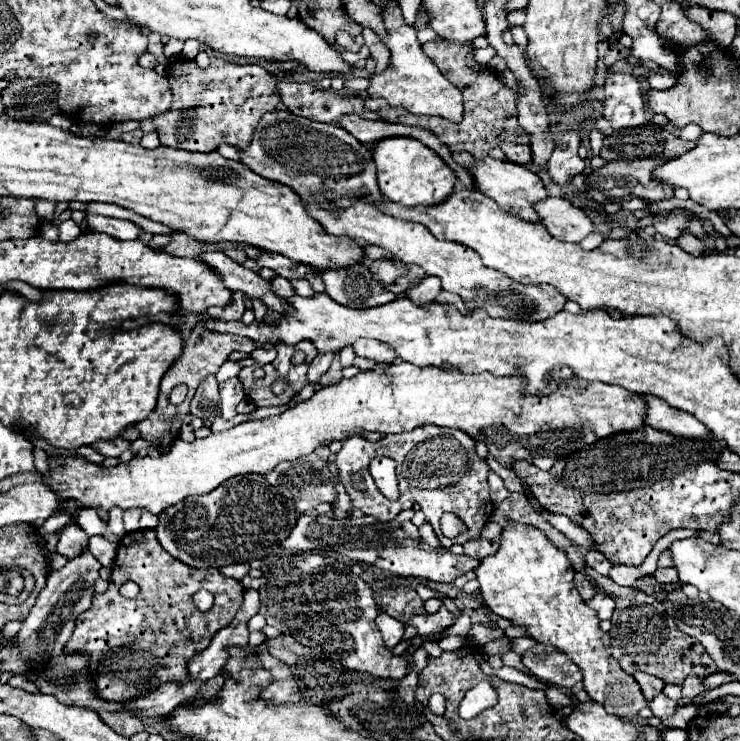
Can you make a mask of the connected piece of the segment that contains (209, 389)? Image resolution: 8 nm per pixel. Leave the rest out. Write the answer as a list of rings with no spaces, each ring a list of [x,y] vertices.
[[[207,376],[205,382],[199,384],[199,388],[191,400],[191,414],[207,420],[211,414],[217,412],[217,404],[219,404],[217,380],[215,380],[215,376]]]

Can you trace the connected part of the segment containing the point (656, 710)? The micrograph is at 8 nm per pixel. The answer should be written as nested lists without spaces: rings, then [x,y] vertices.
[[[657,694],[657,696],[653,698],[653,702],[649,704],[649,708],[653,710],[653,714],[655,714],[657,718],[665,720],[665,718],[669,718],[669,716],[675,714],[675,710],[679,708],[679,704],[673,702],[673,700],[669,700],[665,694]]]

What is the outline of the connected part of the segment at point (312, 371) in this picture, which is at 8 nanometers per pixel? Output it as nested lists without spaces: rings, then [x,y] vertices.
[[[317,354],[315,356],[315,360],[313,362],[309,362],[309,374],[307,374],[307,378],[309,378],[309,382],[311,384],[315,384],[317,386],[317,382],[319,382],[319,378],[321,378],[321,374],[331,366],[331,358],[333,358],[333,354]]]

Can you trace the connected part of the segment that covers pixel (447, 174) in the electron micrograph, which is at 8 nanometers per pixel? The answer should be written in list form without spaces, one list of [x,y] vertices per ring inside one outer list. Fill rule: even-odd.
[[[387,138],[385,142],[377,142],[373,160],[377,164],[379,190],[391,202],[403,206],[433,206],[441,204],[455,190],[455,172],[431,148],[413,138]]]

